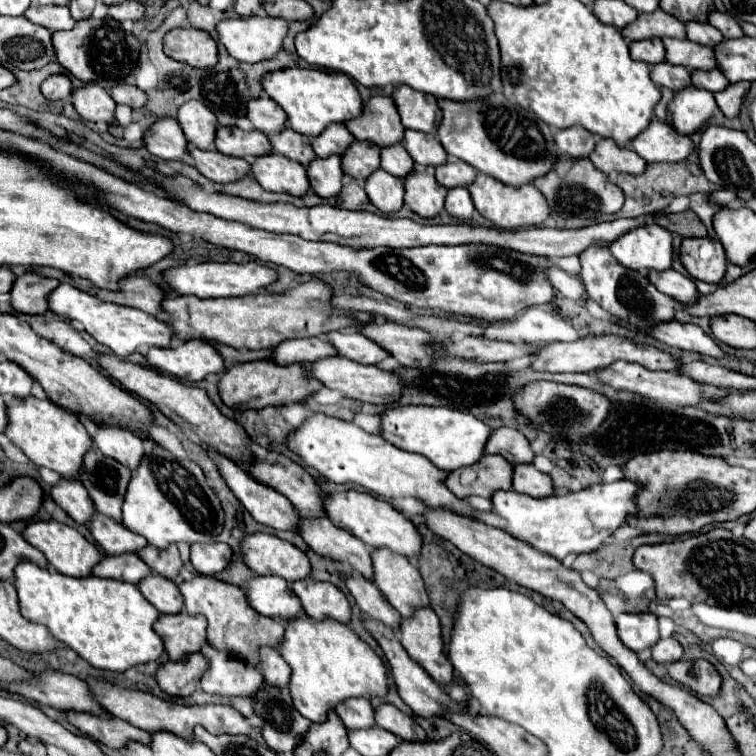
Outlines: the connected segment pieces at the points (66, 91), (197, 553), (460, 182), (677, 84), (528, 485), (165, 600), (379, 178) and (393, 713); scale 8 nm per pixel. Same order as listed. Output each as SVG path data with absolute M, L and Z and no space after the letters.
M53 75L53 77L49 77L49 79L41 85L41 93L43 93L45 99L49 99L49 101L71 99L71 93L73 93L71 79L65 77L65 75Z
M193 543L191 545L191 563L193 567L207 577L213 577L225 567L229 567L229 559L233 551L227 543Z
M451 159L449 163L439 165L435 169L435 177L447 189L451 189L451 187L469 187L469 183L473 183L473 179L477 177L477 171L473 167L469 167L469 163Z
M663 61L663 63L657 63L651 67L651 79L661 87L669 87L675 93L679 93L687 85L691 85L691 71L687 67L675 67L675 65Z
M515 465L513 489L531 497L547 497L553 493L553 483L547 473L537 471L533 465Z
M149 575L139 583L139 591L145 595L145 599L159 609L159 613L181 613L183 611L183 595L179 587L161 575Z
M377 169L373 175L369 175L365 191L369 195L369 201L381 213L395 213L403 207L403 195L405 195L403 179L397 179L383 169Z
M385 703L375 709L375 723L383 727L385 731L401 737L403 741L429 741L427 733L405 713L401 713L397 707Z

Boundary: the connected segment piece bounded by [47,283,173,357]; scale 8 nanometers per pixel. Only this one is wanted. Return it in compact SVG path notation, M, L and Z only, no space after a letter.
M61 283L57 289L53 289L47 297L49 303L49 311L61 317L69 317L75 319L83 325L83 329L101 345L109 347L113 353L125 357L131 355L133 351L137 351L139 347L147 345L147 347L169 347L171 343L171 329L167 323L157 321L153 315L131 309L131 307L121 307L121 305L113 305L113 303L105 303L85 291L79 291L77 287L69 285L69 283Z

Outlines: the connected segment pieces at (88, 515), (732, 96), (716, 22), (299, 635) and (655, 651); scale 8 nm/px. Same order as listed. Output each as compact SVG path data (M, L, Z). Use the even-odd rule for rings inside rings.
M63 479L51 489L53 501L79 525L89 525L97 509L79 479Z
M741 81L741 83L733 83L729 85L725 91L715 93L715 101L719 105L719 109L725 113L725 117L729 119L737 119L741 105L743 105L743 97L749 91L751 83L749 81Z
M713 11L709 15L709 23L713 27L717 27L725 39L737 39L737 37L743 37L743 29L739 27L739 23L727 15L727 13L719 13L719 11Z
M307 615L287 623L283 645L277 649L293 667L291 697L297 711L313 723L323 723L343 699L385 697L389 693L387 667L381 657L361 641L347 625L333 619L313 621Z
M667 637L667 639L659 639L653 647L651 647L651 657L657 663L673 663L683 659L683 645L675 639L675 637Z

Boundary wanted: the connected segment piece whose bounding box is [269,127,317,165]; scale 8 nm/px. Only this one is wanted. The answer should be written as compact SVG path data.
M291 127L283 129L281 133L277 133L269 139L271 139L271 145L273 145L275 153L279 153L283 157L289 157L289 159L293 159L301 165L309 165L317 157L313 147L311 147L311 137L299 135Z

